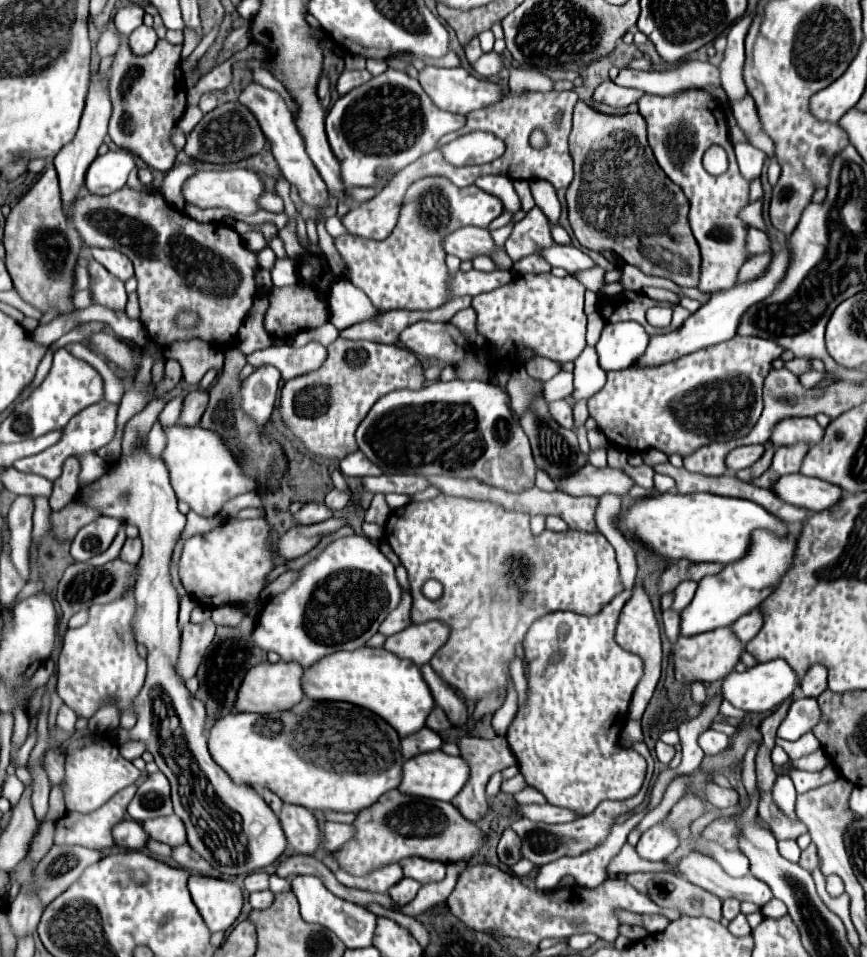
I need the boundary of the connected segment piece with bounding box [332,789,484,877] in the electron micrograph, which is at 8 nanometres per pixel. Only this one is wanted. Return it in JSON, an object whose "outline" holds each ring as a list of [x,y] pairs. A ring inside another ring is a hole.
{"outline":[[[398,789],[388,791],[386,795],[378,799],[378,803],[374,803],[366,811],[360,811],[352,827],[354,827],[354,837],[348,843],[344,843],[338,851],[334,851],[332,857],[338,861],[340,869],[344,869],[350,875],[358,875],[358,877],[370,875],[372,871],[382,869],[392,863],[400,863],[406,857],[426,857],[426,859],[434,859],[442,863],[456,863],[460,859],[470,859],[484,843],[482,831],[476,825],[468,823],[452,803],[406,795]]]}

